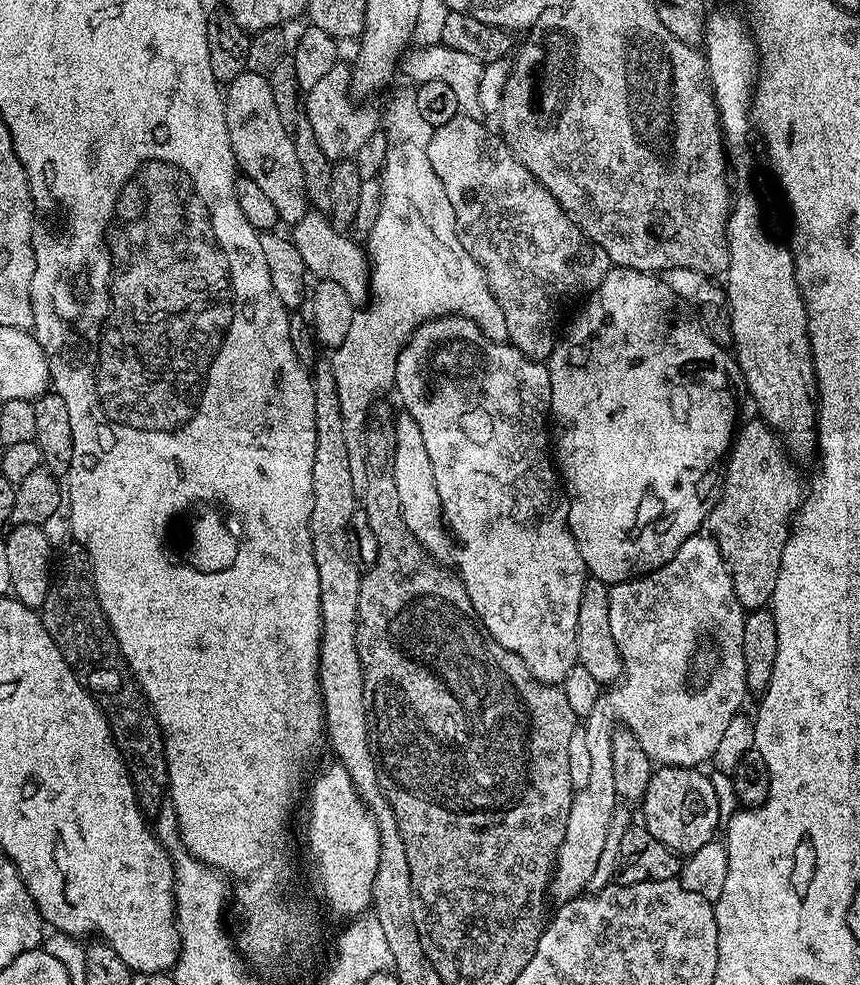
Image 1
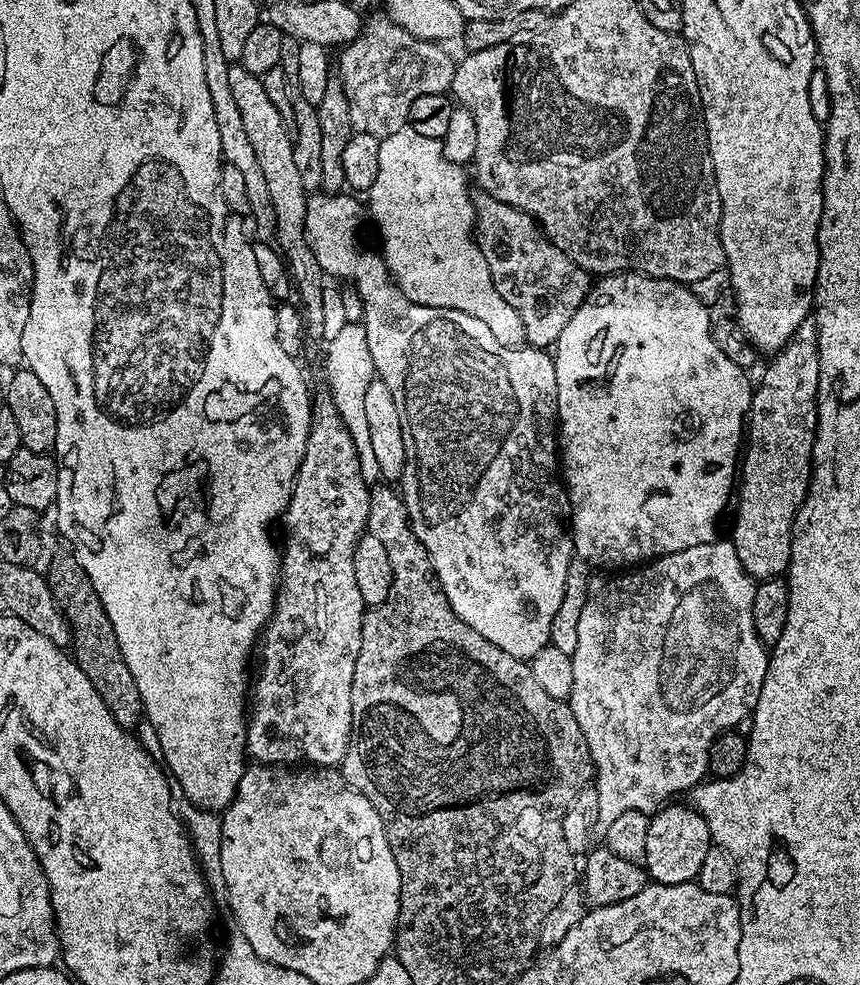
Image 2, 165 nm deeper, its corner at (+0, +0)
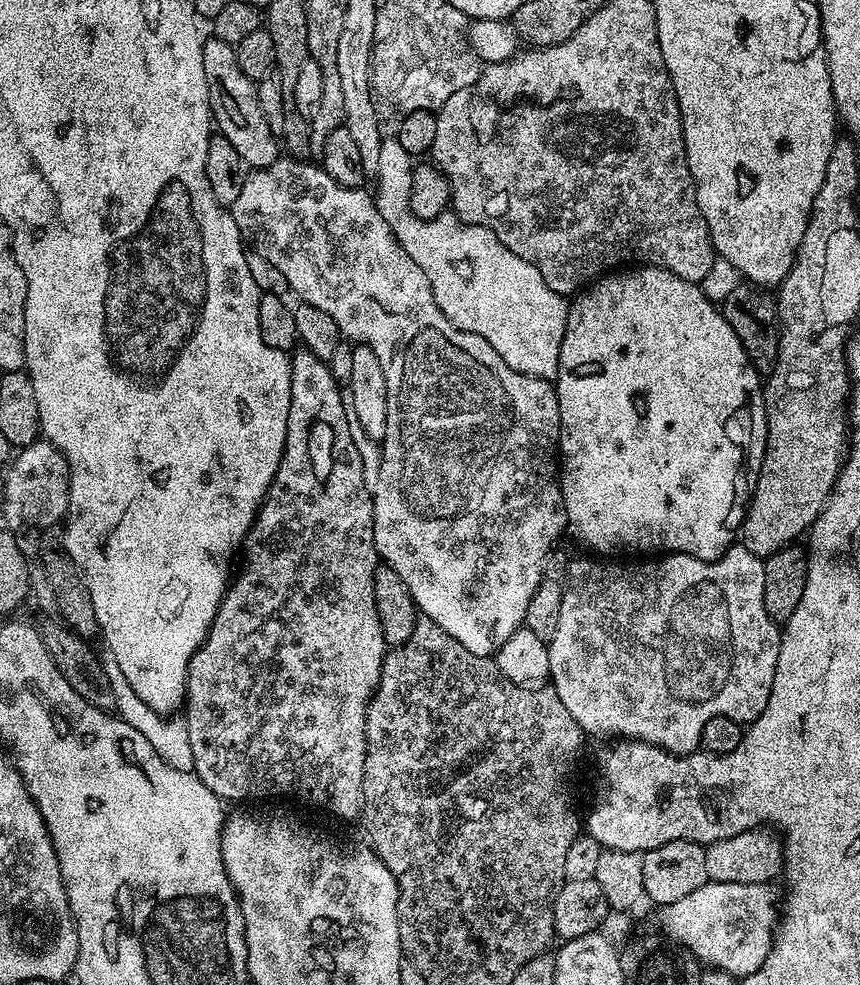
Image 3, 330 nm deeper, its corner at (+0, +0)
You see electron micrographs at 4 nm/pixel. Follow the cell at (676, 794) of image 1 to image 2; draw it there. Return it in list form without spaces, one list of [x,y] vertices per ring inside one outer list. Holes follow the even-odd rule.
[[[664,806],[659,809],[660,812],[655,817],[649,819],[649,830],[646,835],[645,852],[642,857],[643,867],[647,875],[658,884],[690,884],[699,877],[702,870],[702,862],[706,859],[706,854],[714,847],[710,826],[706,826],[706,818],[702,818],[699,812],[691,807],[672,808],[673,806]]]

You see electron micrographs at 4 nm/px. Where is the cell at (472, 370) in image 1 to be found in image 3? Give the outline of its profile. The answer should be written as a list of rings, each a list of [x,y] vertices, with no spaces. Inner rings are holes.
[[[278,158],[268,168],[258,168],[249,171],[244,177],[244,185],[238,193],[238,198],[230,206],[230,215],[233,224],[238,226],[241,237],[248,238],[252,235],[251,247],[258,253],[262,254],[262,258],[266,258],[271,262],[277,270],[282,273],[282,278],[286,278],[289,289],[294,293],[297,292],[299,299],[305,304],[324,310],[334,322],[337,324],[337,330],[341,337],[347,338],[352,342],[367,344],[370,350],[374,350],[374,355],[378,357],[378,362],[382,366],[382,374],[386,374],[386,434],[382,441],[384,449],[380,452],[380,469],[377,470],[376,476],[374,472],[374,487],[372,488],[372,501],[374,502],[374,518],[372,525],[374,526],[374,546],[376,547],[376,555],[383,563],[388,564],[394,570],[398,570],[398,578],[402,578],[402,582],[406,582],[406,586],[410,590],[410,594],[414,598],[417,609],[427,619],[433,620],[438,626],[442,626],[442,630],[446,630],[446,634],[450,634],[450,638],[454,638],[466,646],[466,650],[470,650],[470,654],[478,654],[479,656],[491,657],[497,649],[500,648],[502,642],[506,642],[506,638],[510,638],[510,634],[517,632],[522,627],[526,618],[526,610],[530,604],[530,598],[534,598],[534,590],[538,590],[540,585],[540,574],[544,560],[557,547],[556,539],[560,535],[565,535],[568,527],[568,519],[566,518],[566,510],[564,509],[564,499],[560,493],[560,482],[558,479],[558,441],[560,439],[560,411],[558,410],[558,398],[556,397],[555,387],[549,381],[531,376],[530,374],[522,374],[518,370],[510,370],[510,366],[506,366],[506,362],[502,362],[502,358],[498,354],[498,350],[494,350],[494,346],[490,346],[490,342],[486,342],[486,338],[482,338],[478,334],[470,334],[462,331],[458,326],[454,326],[446,318],[446,314],[442,314],[442,310],[436,304],[434,294],[430,290],[430,282],[426,278],[426,274],[422,274],[422,266],[418,266],[418,262],[414,262],[414,258],[410,258],[410,254],[406,254],[406,250],[402,250],[402,246],[396,240],[396,236],[390,230],[390,226],[386,222],[386,218],[382,218],[382,214],[378,210],[376,201],[371,191],[364,192],[363,187],[347,188],[338,182],[334,182],[334,178],[330,178],[330,174],[326,174],[319,163],[309,162],[304,158]]]

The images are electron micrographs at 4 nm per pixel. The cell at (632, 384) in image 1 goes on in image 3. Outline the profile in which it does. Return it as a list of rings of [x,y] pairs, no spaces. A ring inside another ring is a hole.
[[[647,266],[616,270],[599,277],[571,301],[554,387],[560,411],[558,479],[568,519],[567,531],[570,536],[572,532],[582,547],[592,551],[589,553],[604,558],[620,558],[625,555],[623,552],[629,552],[632,558],[641,554],[679,554],[699,560],[717,560],[737,543],[744,514],[748,511],[748,501],[764,461],[768,437],[764,385],[760,373],[754,370],[750,358],[746,358],[746,350],[742,350],[738,334],[730,330],[730,322],[726,322],[723,311],[706,298],[699,284],[678,278],[678,274],[670,274],[670,270]]]

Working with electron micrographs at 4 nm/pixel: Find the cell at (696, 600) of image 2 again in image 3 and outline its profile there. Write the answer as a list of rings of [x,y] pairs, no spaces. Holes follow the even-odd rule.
[[[737,542],[737,543],[735,543],[735,544],[733,544],[733,545],[732,545],[732,547],[731,547],[731,548],[729,548],[729,549],[728,549],[728,552],[727,552],[727,553],[726,553],[726,555],[725,555],[725,556],[723,556],[723,557],[722,557],[722,558],[718,558],[718,559],[717,559],[717,560],[699,560],[699,559],[698,559],[698,558],[694,558],[694,557],[693,557],[693,556],[681,556],[681,555],[679,555],[679,554],[664,554],[664,555],[661,555],[661,556],[660,556],[660,557],[659,557],[659,558],[640,558],[640,559],[637,559],[637,560],[636,560],[636,561],[635,561],[635,562],[628,562],[628,563],[632,563],[632,564],[623,564],[623,563],[624,563],[624,562],[625,562],[625,561],[624,561],[624,560],[623,560],[623,559],[620,559],[620,558],[588,558],[588,559],[592,559],[592,560],[576,560],[576,558],[572,558],[572,559],[569,559],[569,562],[568,562],[568,574],[567,574],[567,576],[565,576],[565,578],[564,578],[564,593],[563,593],[563,594],[562,594],[562,610],[558,610],[558,630],[554,630],[554,638],[553,638],[553,639],[552,639],[552,640],[550,640],[550,641],[547,641],[547,645],[548,645],[548,653],[549,653],[549,654],[550,654],[550,686],[551,686],[551,687],[552,687],[552,688],[553,688],[553,690],[554,690],[554,691],[556,691],[556,693],[557,693],[557,694],[558,694],[558,698],[562,698],[562,706],[566,706],[566,710],[570,710],[570,714],[571,714],[571,716],[573,716],[573,717],[574,717],[574,722],[578,722],[578,726],[579,726],[579,727],[580,727],[580,728],[583,728],[583,729],[584,729],[584,731],[585,731],[585,733],[588,733],[588,734],[591,734],[591,735],[592,735],[592,732],[593,732],[593,734],[594,734],[594,735],[596,735],[596,736],[612,736],[612,737],[608,737],[608,738],[627,738],[627,739],[629,739],[629,740],[641,740],[641,741],[642,741],[642,742],[646,742],[646,743],[647,743],[647,744],[653,744],[653,745],[654,745],[654,746],[658,746],[658,747],[659,747],[659,748],[665,748],[665,749],[666,749],[666,750],[667,750],[667,751],[668,751],[668,752],[672,752],[672,753],[674,753],[674,755],[675,755],[675,756],[687,756],[687,755],[689,755],[689,754],[692,754],[692,753],[695,753],[695,752],[696,752],[696,751],[697,751],[697,749],[699,749],[699,748],[700,748],[700,735],[701,735],[701,734],[702,734],[702,726],[706,726],[706,722],[710,722],[710,718],[714,718],[714,717],[715,717],[715,716],[725,716],[725,717],[726,717],[726,718],[730,718],[730,719],[731,719],[731,720],[739,720],[739,721],[741,721],[741,722],[751,722],[751,721],[753,721],[753,720],[756,720],[756,719],[757,719],[757,718],[758,718],[758,714],[762,714],[762,710],[766,710],[766,702],[767,702],[767,701],[768,701],[768,699],[769,699],[769,698],[770,698],[770,686],[774,686],[774,666],[778,666],[778,650],[779,650],[779,649],[780,649],[780,633],[781,633],[781,631],[782,631],[782,628],[781,628],[781,625],[780,625],[780,624],[779,624],[779,623],[776,623],[776,622],[775,622],[775,620],[772,620],[772,618],[771,618],[771,616],[770,616],[770,614],[768,614],[768,613],[767,613],[767,612],[766,612],[766,607],[765,607],[765,603],[764,603],[764,601],[763,601],[763,583],[764,583],[764,581],[765,581],[765,575],[764,575],[764,574],[763,574],[763,566],[764,566],[764,560],[763,560],[763,559],[761,559],[761,557],[758,557],[758,556],[755,556],[755,554],[754,554],[754,553],[752,553],[752,552],[751,552],[751,551],[750,551],[750,550],[746,550],[746,549],[745,549],[745,548],[744,548],[744,545],[743,545],[743,543],[740,543],[740,542]]]

